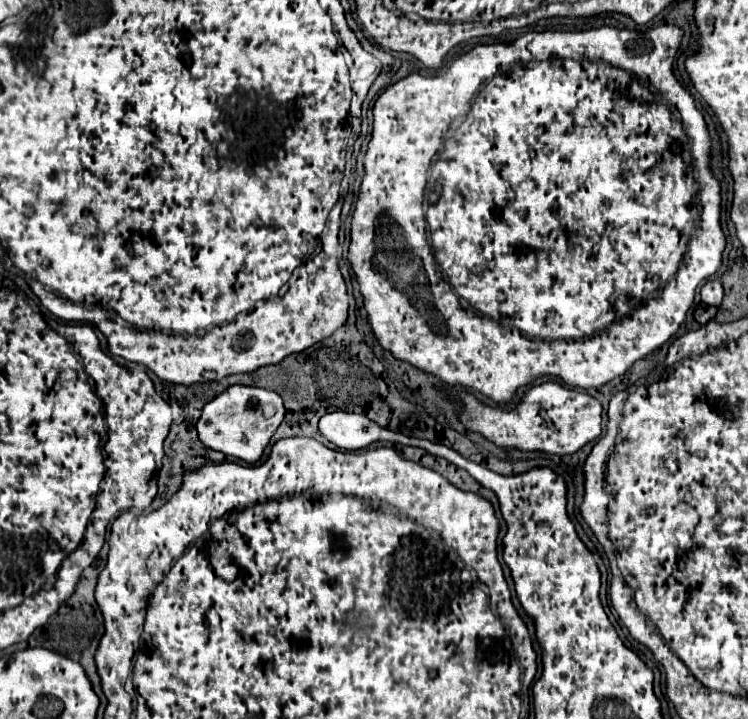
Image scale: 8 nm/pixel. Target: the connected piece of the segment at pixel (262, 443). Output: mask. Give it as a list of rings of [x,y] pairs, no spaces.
[[[229,386],[225,392],[221,392],[215,400],[211,400],[197,422],[199,440],[217,452],[223,452],[227,456],[239,458],[247,464],[259,462],[265,448],[269,446],[271,436],[283,422],[285,408],[283,400],[277,392],[269,392],[255,386]]]

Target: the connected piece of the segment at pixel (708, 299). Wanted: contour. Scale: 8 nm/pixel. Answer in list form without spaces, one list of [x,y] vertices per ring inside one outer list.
[[[709,280],[703,288],[701,288],[701,300],[709,306],[721,306],[723,302],[723,286],[719,280]]]

